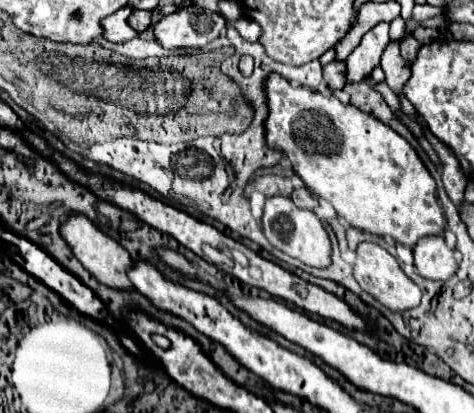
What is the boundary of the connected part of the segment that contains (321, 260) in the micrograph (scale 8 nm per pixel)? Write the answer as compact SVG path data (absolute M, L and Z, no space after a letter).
M273 196L267 198L263 208L263 232L267 240L281 252L285 252L291 258L301 260L307 266L313 268L327 268L331 264L331 240L327 230L323 228L321 220L311 210L301 210L293 204L291 198L285 196Z

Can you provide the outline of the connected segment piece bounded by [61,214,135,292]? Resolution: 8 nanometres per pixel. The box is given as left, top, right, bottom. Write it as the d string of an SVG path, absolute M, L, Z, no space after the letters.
M75 214L69 216L67 220L63 220L61 224L61 236L65 238L65 242L71 246L73 254L77 256L77 260L105 286L115 288L115 290L125 290L125 292L133 292L135 286L131 284L131 280L127 278L127 270L133 266L133 260L129 256L129 252L115 242L113 238L109 238L107 234L103 234L91 220L87 220L83 214Z

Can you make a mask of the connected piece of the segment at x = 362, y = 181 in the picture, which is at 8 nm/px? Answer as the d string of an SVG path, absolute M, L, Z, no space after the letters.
M279 74L269 76L265 82L265 92L269 102L269 118L265 122L267 142L287 154L293 170L305 186L313 190L315 196L327 200L337 210L337 216L345 218L357 230L377 236L391 236L403 246L415 246L419 238L429 234L443 234L447 222L437 200L435 180L413 146L395 130L379 122L375 116L361 112L353 104L341 104L333 94L323 96L309 88L291 86Z

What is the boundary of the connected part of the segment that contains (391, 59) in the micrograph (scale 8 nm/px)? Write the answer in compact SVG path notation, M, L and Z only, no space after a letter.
M391 42L389 48L385 48L383 58L381 58L381 68L385 72L385 82L387 86L395 92L403 96L403 84L409 80L411 76L411 66L407 60L401 58L399 54L399 44Z

